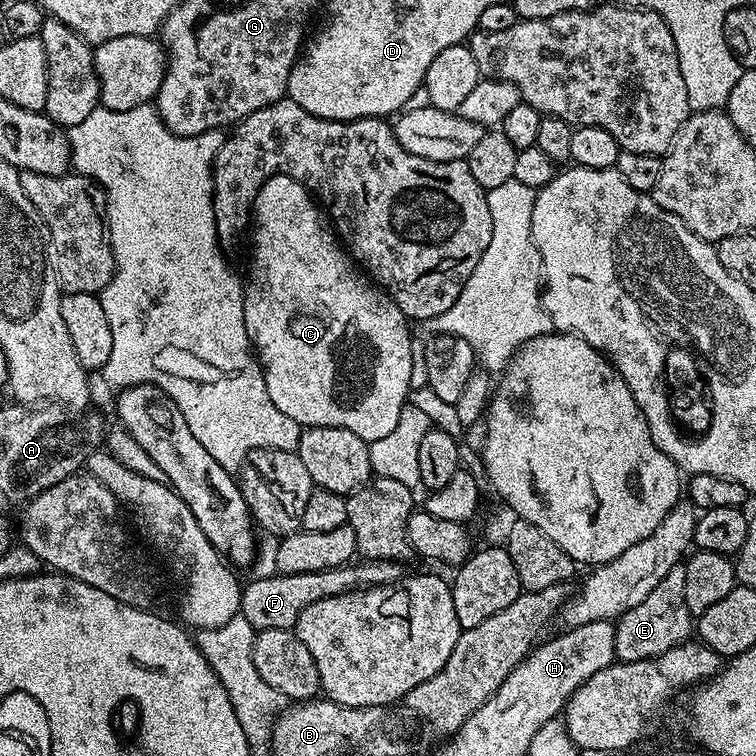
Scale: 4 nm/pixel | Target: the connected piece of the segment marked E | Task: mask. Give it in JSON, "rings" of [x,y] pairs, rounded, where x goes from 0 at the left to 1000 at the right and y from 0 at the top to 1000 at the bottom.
{"rings":[[[903,745],[892,749],[844,802],[833,802],[828,812],[823,812],[813,821],[815,848],[812,860],[815,873],[828,876],[844,876],[858,873],[870,865],[881,865],[892,854],[903,852],[918,836],[918,817],[907,802],[907,754]]]}

